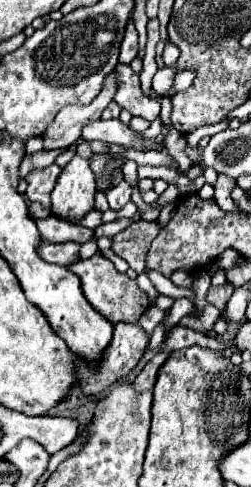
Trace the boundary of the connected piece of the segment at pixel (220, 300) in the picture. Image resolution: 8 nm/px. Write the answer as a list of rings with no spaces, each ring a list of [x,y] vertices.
[[[226,282],[224,286],[210,286],[206,300],[208,300],[210,304],[214,304],[214,306],[222,312],[224,306],[226,306],[226,302],[228,302],[228,296],[230,296],[232,292],[234,292],[234,286],[232,286],[230,282]]]

